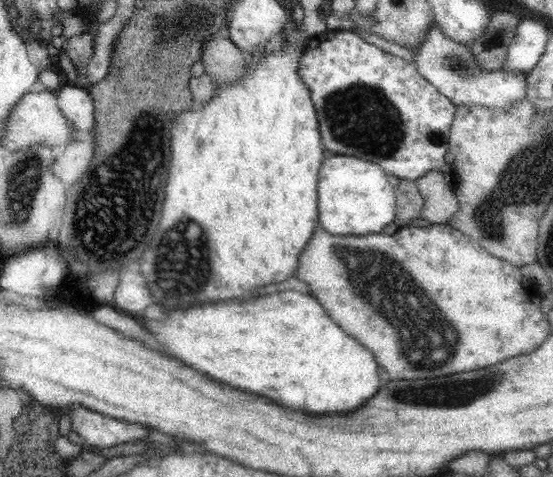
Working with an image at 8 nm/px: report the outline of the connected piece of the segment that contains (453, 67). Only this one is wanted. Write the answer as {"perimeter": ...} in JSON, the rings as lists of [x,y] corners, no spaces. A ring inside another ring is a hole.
{"perimeter":[[[439,24],[427,29],[426,37],[419,50],[413,52],[415,70],[427,79],[441,94],[450,99],[453,106],[487,106],[494,110],[507,110],[513,102],[519,102],[526,96],[525,73],[511,73],[507,69],[485,70],[479,67],[473,57],[469,45],[451,40],[441,31]]]}

